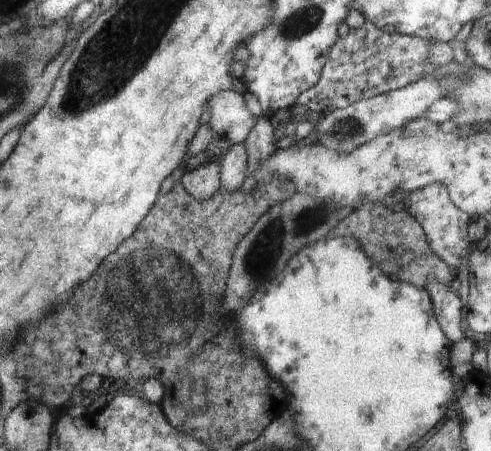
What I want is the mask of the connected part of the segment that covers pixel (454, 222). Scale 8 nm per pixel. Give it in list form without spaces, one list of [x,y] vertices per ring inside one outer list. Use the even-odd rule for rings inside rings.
[[[440,183],[412,192],[403,203],[405,210],[421,224],[431,249],[450,267],[454,278],[458,277],[467,248],[473,250],[468,234],[470,215],[453,203],[447,188]]]

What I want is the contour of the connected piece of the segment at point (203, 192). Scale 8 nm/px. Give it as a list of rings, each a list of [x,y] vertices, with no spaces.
[[[212,162],[191,171],[183,170],[179,181],[195,199],[203,201],[214,196],[221,188],[221,163]]]

